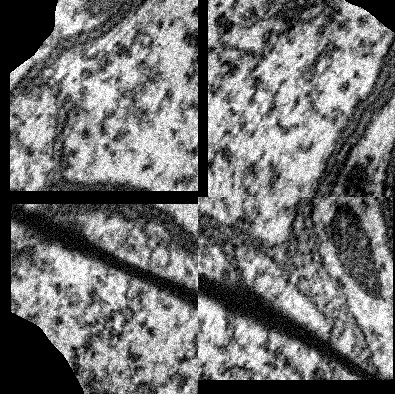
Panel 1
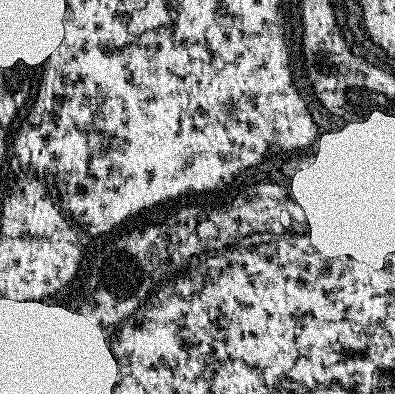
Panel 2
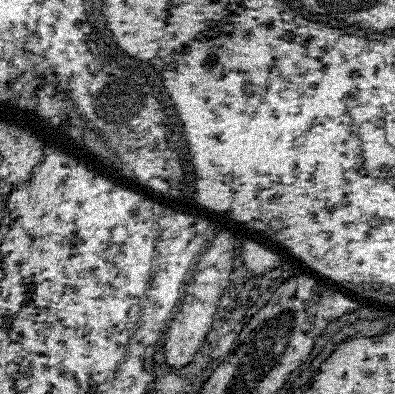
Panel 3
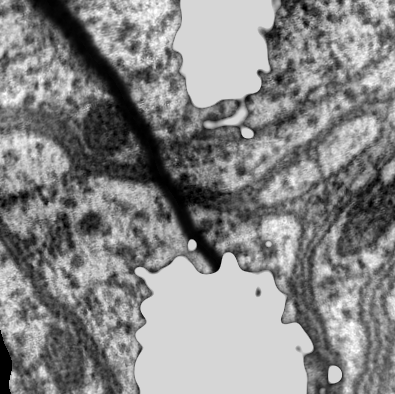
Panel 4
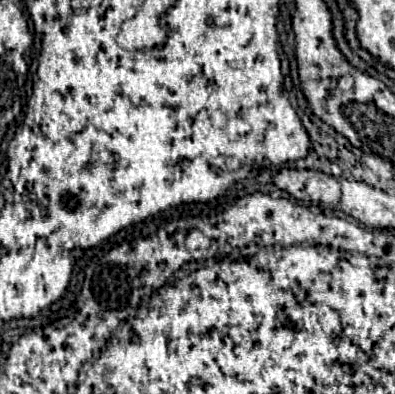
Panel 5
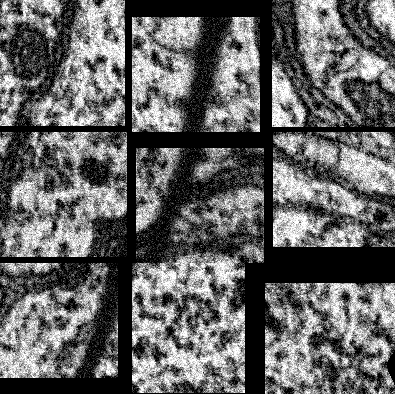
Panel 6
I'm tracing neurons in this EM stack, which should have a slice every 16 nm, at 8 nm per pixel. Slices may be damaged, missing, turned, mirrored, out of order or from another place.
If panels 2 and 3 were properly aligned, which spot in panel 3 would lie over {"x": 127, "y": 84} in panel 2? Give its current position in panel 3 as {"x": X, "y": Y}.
{"x": 312, "y": 118}

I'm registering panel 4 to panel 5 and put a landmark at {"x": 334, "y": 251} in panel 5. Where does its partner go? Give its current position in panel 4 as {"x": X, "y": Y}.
{"x": 295, "y": 112}

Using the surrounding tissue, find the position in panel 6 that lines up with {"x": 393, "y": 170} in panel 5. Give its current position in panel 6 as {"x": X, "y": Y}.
{"x": 394, "y": 139}

